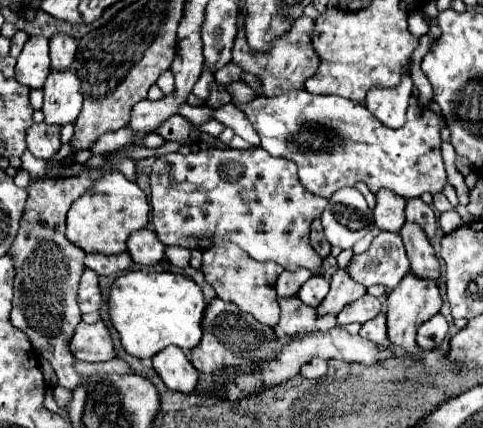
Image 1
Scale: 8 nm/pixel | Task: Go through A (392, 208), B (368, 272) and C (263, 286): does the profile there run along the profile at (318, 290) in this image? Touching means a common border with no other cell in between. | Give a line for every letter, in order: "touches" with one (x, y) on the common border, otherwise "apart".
A: apart
B: apart
C: apart

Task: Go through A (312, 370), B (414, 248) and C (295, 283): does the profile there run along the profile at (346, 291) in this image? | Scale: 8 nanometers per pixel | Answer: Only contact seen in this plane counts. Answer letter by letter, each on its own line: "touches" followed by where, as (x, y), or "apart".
A: apart
B: apart
C: apart

